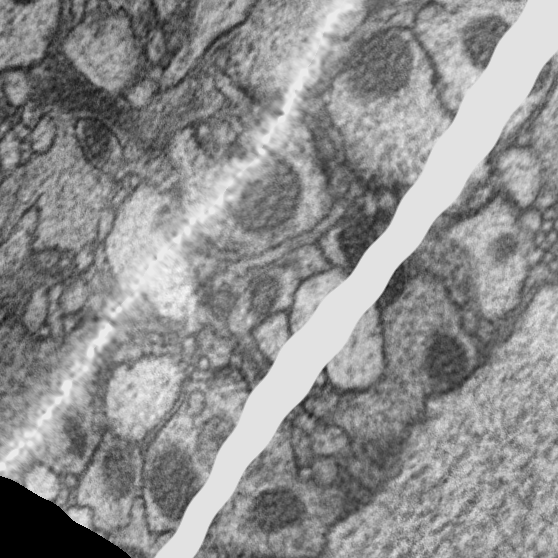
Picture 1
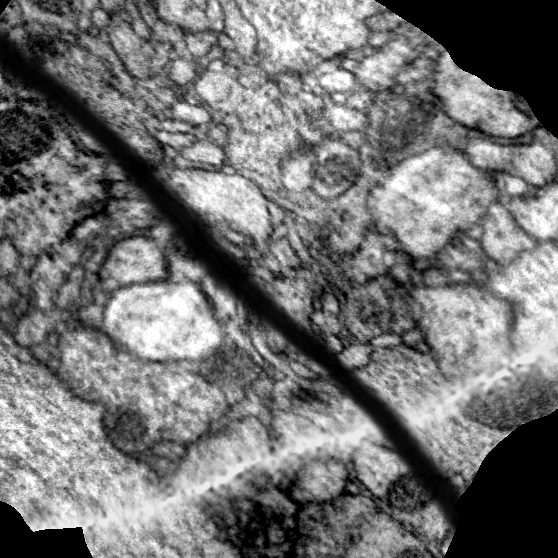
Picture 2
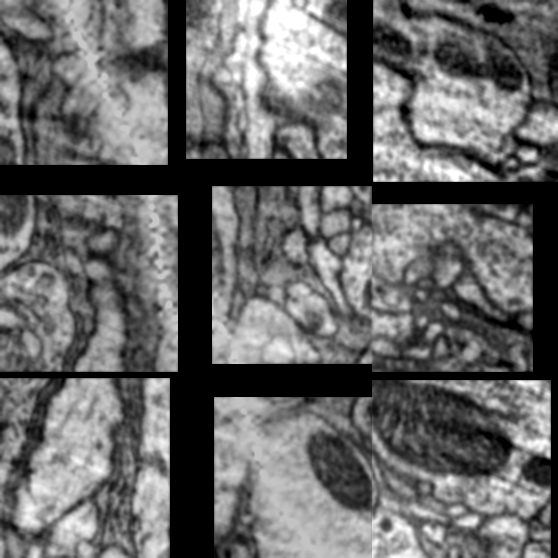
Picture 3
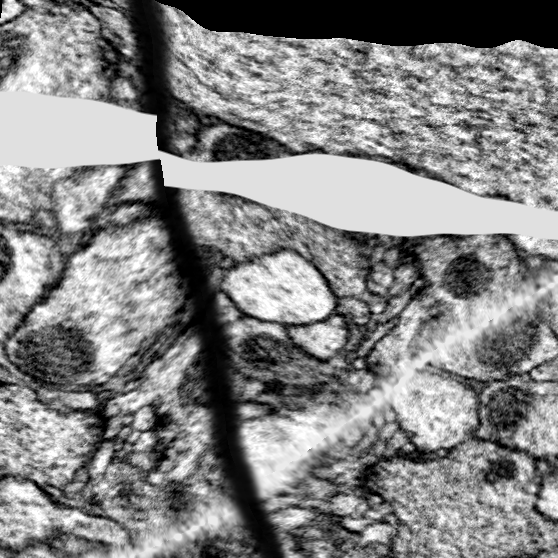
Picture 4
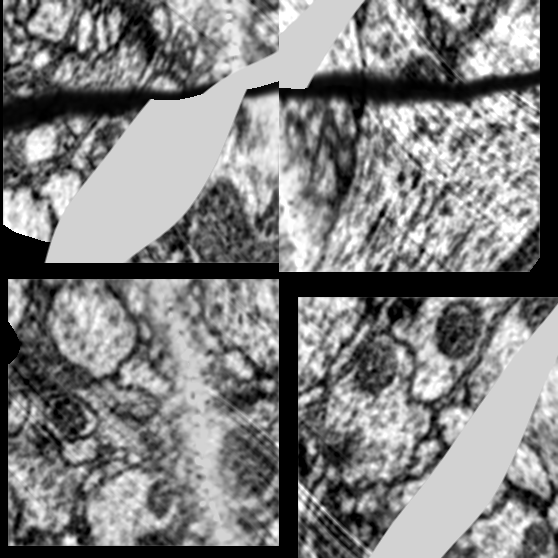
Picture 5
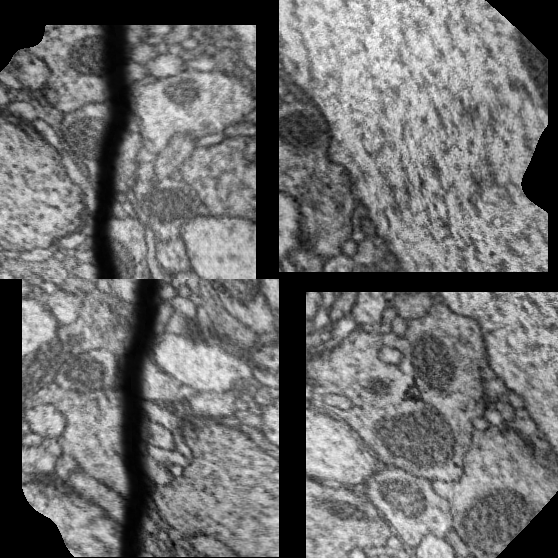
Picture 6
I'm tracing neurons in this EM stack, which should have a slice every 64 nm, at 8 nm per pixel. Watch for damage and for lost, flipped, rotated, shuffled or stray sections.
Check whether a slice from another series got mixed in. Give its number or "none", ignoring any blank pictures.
3

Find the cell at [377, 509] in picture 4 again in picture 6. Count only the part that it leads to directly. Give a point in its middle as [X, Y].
[169, 458]

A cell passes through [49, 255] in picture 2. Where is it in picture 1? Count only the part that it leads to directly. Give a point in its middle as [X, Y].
[323, 440]

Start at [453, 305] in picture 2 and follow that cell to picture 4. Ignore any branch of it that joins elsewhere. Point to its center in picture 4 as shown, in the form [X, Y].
[14, 513]

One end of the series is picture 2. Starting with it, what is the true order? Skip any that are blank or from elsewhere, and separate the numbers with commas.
2, 5, 6, 1, 4

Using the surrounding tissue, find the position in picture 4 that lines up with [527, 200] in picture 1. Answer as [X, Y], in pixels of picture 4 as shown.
[112, 172]

